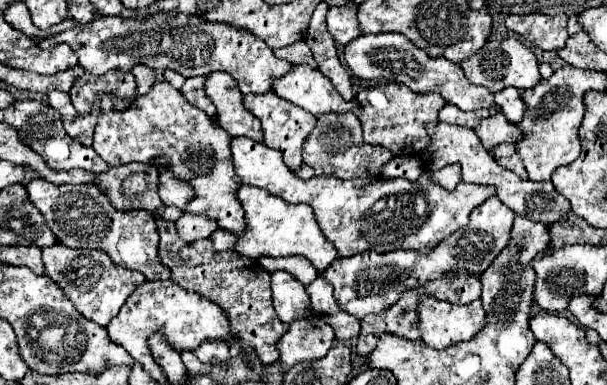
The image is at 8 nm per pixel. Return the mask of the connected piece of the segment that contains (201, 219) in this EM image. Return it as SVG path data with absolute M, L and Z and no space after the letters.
M183 213L177 219L177 231L181 235L181 239L185 241L195 241L195 239L205 239L211 235L211 231L217 229L215 219L207 219L207 215L191 215L191 213Z

